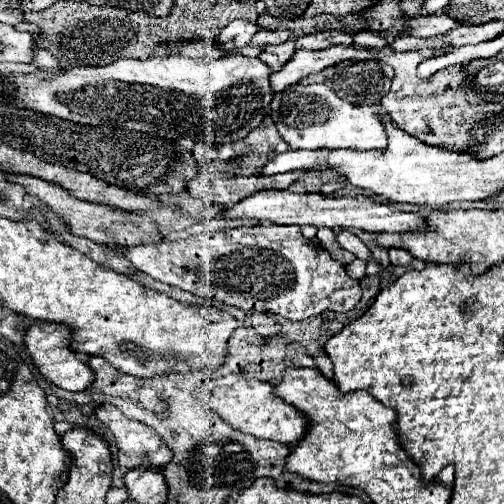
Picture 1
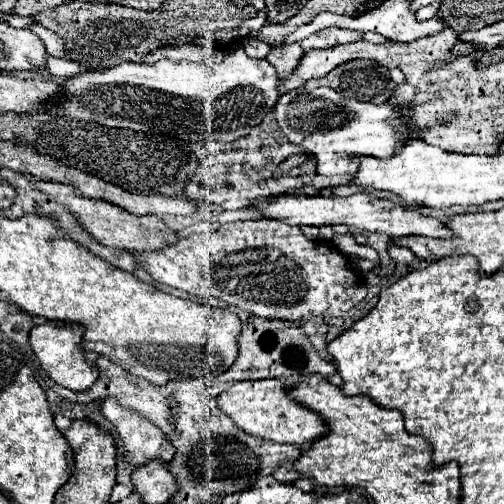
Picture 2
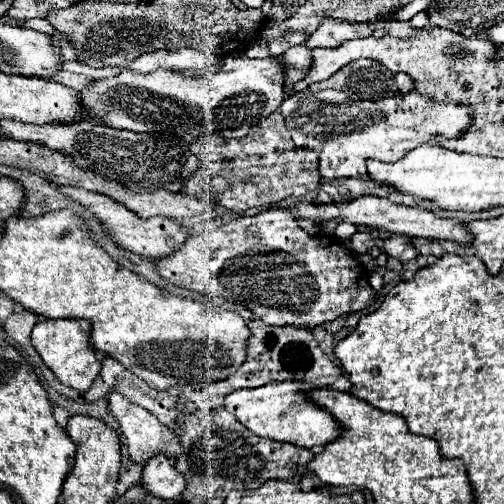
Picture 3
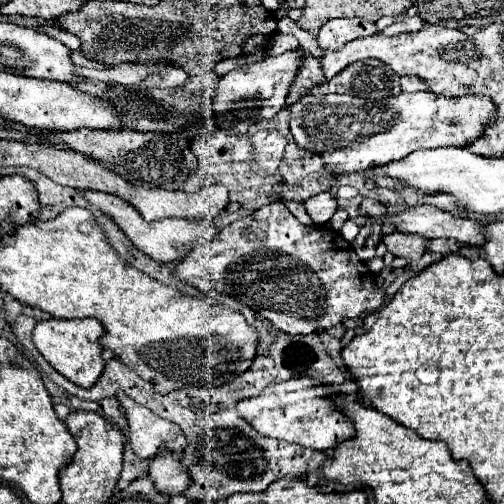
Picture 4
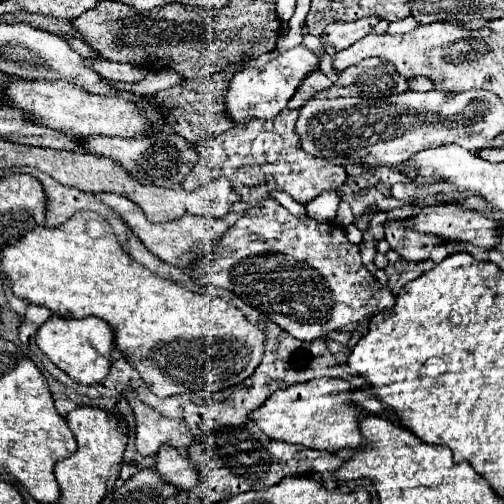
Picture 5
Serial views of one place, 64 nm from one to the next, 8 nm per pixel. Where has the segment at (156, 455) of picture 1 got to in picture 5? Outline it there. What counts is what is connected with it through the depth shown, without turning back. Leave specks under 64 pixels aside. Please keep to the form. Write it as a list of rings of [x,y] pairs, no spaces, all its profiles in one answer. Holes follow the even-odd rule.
[[[128,390],[124,392],[124,398],[128,400],[136,418],[136,450],[142,456],[156,456],[164,444],[172,448],[188,448],[192,444],[192,436],[184,422],[162,416],[136,400],[136,396],[132,396]]]

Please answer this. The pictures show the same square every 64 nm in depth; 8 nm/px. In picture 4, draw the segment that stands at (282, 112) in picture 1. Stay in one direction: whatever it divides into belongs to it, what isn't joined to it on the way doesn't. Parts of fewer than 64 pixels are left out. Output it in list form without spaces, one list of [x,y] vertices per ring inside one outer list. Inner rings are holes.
[[[412,92],[388,96],[384,100],[364,100],[348,94],[304,94],[298,102],[286,106],[290,110],[290,132],[296,144],[308,152],[322,156],[326,170],[332,176],[344,174],[364,174],[372,164],[388,164],[408,156],[418,148],[432,146],[464,146],[482,134],[482,128],[494,118],[494,106],[484,96],[462,96],[444,98],[432,92]]]

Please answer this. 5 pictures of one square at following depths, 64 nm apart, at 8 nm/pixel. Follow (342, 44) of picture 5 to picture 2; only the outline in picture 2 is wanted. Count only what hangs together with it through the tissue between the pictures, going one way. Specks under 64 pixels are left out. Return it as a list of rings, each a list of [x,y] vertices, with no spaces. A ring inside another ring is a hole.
[[[324,28],[300,42],[304,50],[312,48],[332,48],[336,44],[348,44],[348,42],[358,42],[362,38],[362,32],[352,32],[352,30],[342,30],[342,28]]]

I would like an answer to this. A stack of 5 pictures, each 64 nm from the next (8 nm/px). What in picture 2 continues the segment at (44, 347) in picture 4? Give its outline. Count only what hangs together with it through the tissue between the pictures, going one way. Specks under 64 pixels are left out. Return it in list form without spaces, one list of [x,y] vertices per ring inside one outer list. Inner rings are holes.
[[[42,322],[30,330],[30,346],[32,346],[42,370],[56,384],[70,388],[74,392],[84,392],[98,378],[96,366],[84,360],[84,352],[78,346],[78,342],[82,340],[82,334],[84,334],[84,328],[74,322]]]

